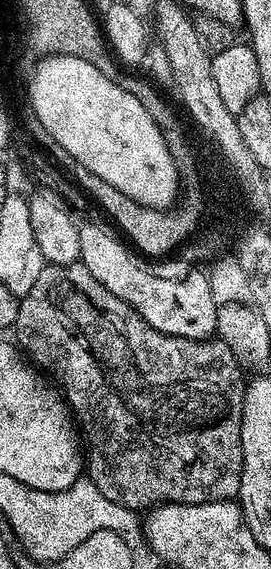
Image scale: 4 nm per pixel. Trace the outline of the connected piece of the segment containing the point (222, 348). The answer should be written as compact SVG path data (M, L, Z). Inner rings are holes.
M46 264L20 303L16 341L38 367L46 366L57 377L56 385L79 419L87 443L88 477L107 500L145 512L166 502L227 502L240 495L241 417L247 382L241 379L242 367L227 343L176 338L151 328L80 264Z

